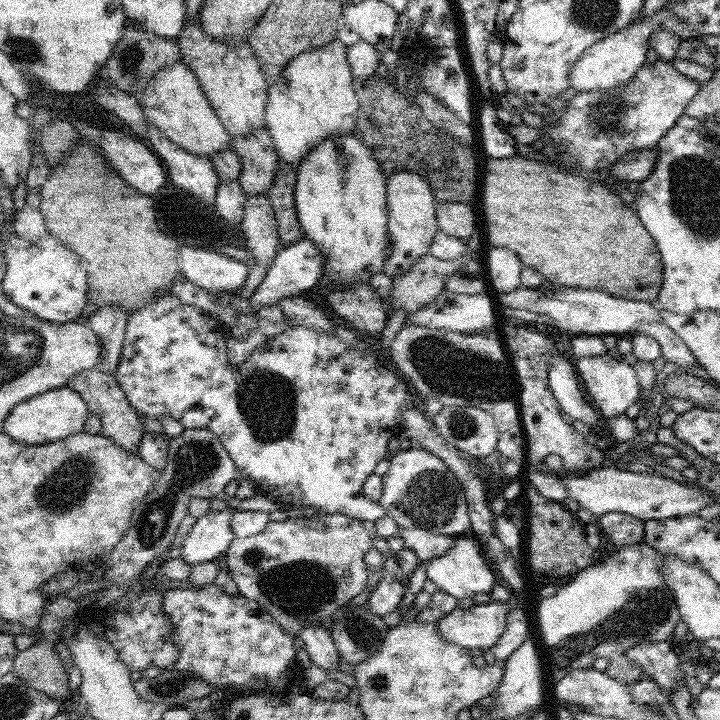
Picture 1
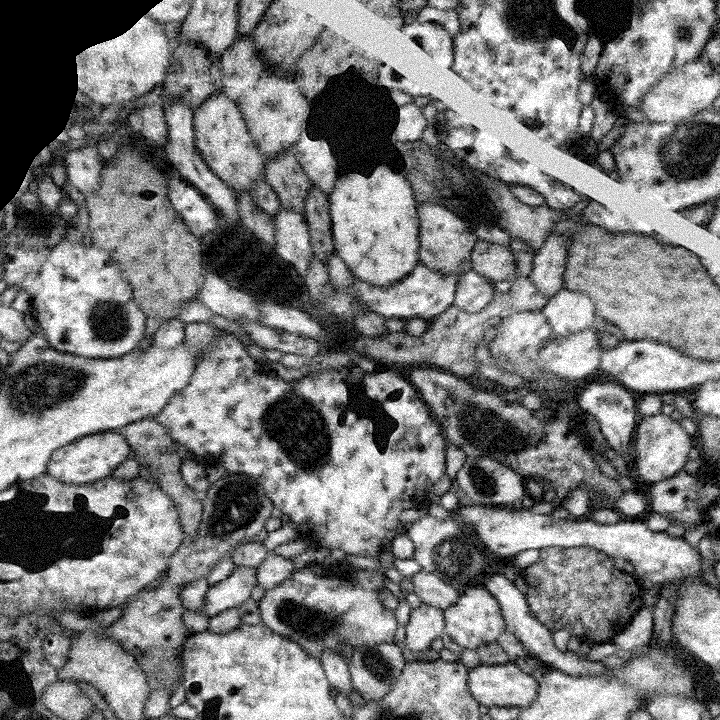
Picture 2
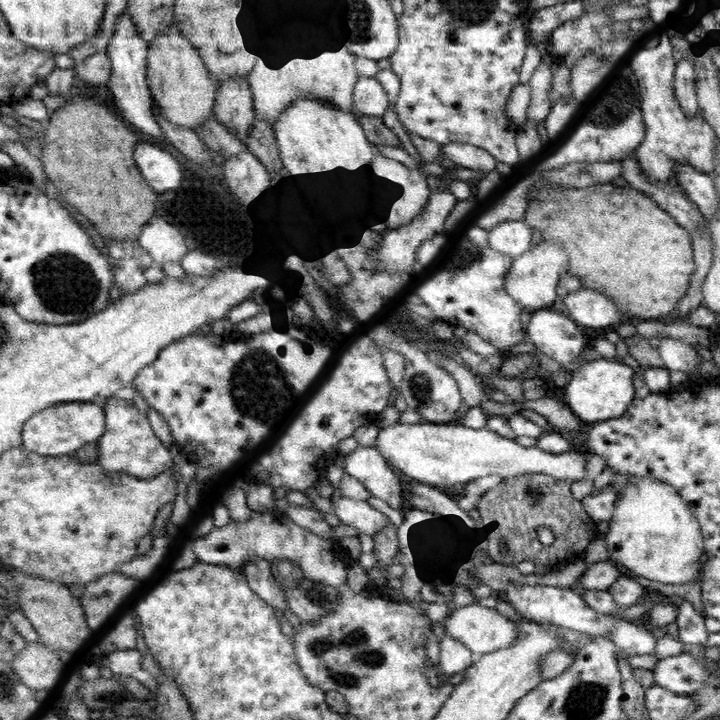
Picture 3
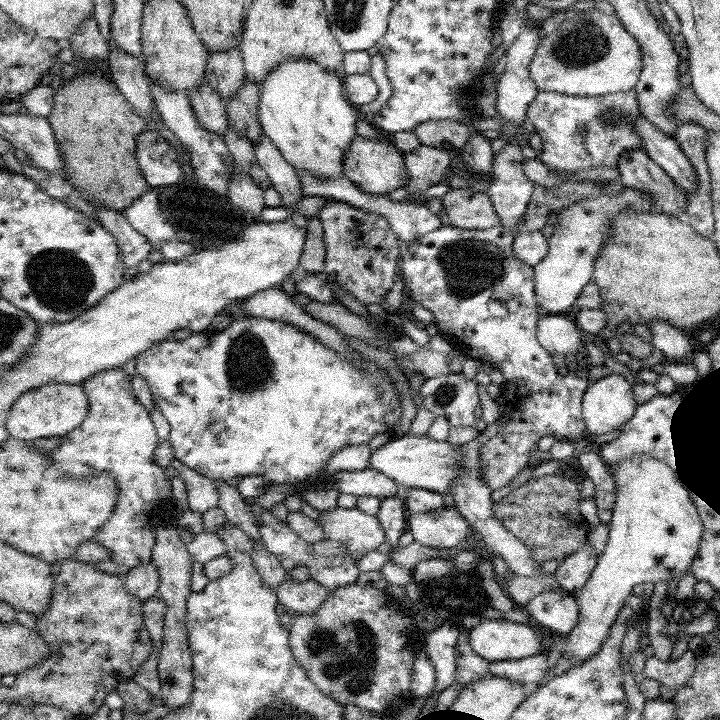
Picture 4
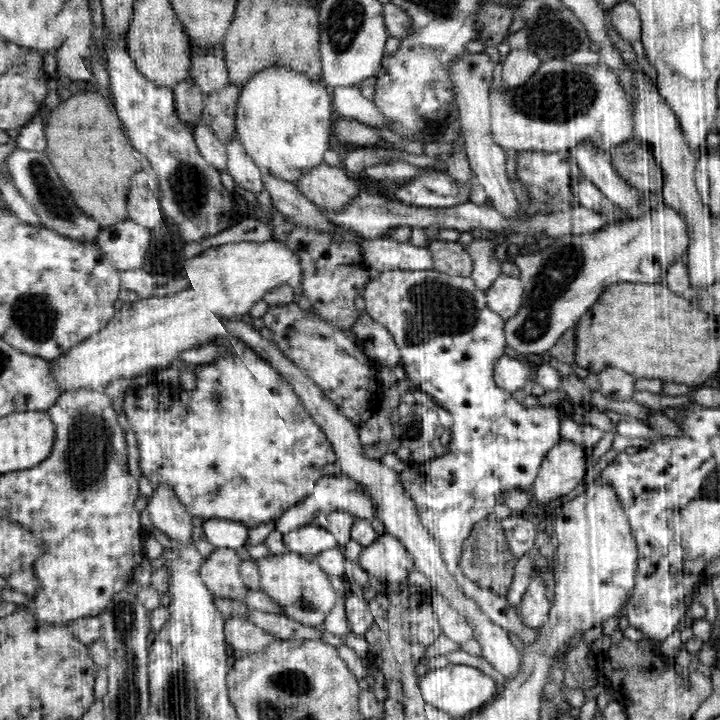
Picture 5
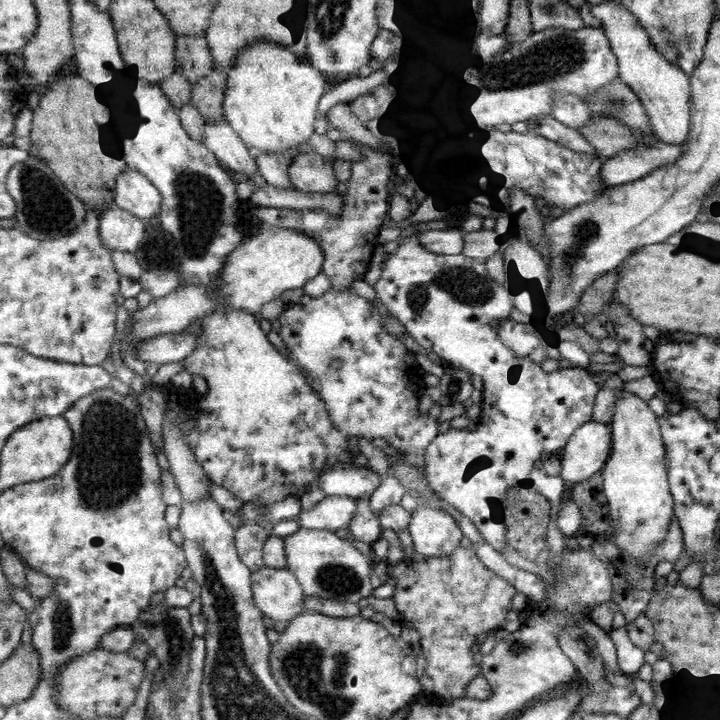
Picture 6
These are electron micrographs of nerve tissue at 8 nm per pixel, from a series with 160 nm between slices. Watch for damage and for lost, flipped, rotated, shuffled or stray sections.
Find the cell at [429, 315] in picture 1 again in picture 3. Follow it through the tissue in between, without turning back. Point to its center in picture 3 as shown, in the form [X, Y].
[531, 283]

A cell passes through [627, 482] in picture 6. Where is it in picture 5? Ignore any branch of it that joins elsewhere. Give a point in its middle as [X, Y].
[596, 554]

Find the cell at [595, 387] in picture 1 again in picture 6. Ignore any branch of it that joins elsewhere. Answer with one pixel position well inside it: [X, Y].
[588, 451]

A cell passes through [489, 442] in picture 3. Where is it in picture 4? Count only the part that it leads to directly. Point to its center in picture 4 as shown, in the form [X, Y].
[416, 462]

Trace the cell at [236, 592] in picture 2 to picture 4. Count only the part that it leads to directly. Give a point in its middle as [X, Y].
[144, 582]

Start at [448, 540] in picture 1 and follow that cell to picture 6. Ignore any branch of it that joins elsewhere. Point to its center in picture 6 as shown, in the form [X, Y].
[329, 568]

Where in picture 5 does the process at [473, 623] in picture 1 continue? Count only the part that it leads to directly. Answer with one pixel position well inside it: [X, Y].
[455, 691]

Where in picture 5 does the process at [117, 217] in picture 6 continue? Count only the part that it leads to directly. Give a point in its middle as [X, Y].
[126, 244]

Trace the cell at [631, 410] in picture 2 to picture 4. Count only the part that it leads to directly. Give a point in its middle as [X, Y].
[558, 336]

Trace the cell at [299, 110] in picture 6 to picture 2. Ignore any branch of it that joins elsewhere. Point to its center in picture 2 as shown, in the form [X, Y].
[375, 223]

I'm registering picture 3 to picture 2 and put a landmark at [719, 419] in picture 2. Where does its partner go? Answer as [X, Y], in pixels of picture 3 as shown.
[668, 355]

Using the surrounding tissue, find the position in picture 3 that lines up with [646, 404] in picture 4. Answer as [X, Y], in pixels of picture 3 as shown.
[639, 398]

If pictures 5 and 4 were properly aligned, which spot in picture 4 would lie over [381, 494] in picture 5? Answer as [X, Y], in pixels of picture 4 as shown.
[429, 454]

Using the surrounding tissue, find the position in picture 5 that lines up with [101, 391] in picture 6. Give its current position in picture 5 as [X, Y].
[87, 389]

